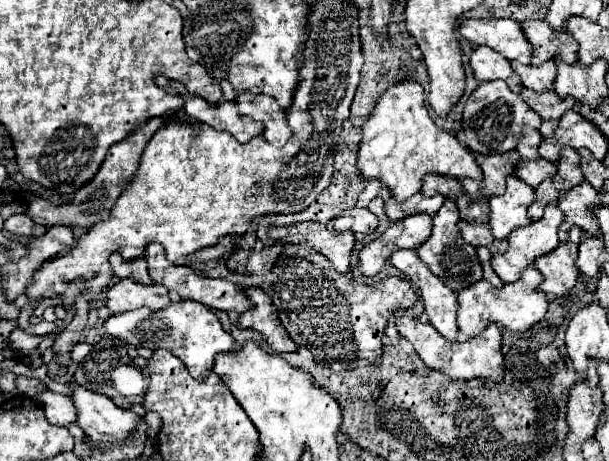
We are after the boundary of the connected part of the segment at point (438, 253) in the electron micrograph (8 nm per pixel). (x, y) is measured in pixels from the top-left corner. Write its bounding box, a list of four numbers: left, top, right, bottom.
[417,199,483,293]

